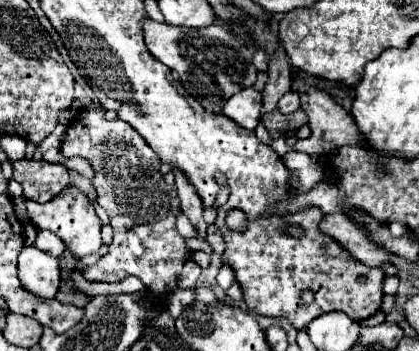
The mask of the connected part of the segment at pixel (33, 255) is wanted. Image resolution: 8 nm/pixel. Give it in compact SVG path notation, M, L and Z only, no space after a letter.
M25 245L19 253L19 281L25 291L39 299L55 299L59 289L59 263L55 257Z

